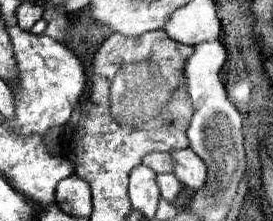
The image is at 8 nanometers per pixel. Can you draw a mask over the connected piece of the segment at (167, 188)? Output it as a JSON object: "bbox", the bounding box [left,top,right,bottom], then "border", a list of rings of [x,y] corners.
{"bbox":[156,174,182,202],"border":[[[158,174],[156,176],[156,182],[160,186],[160,192],[162,192],[162,198],[168,200],[168,202],[174,202],[182,184],[176,180],[174,174]]]}

